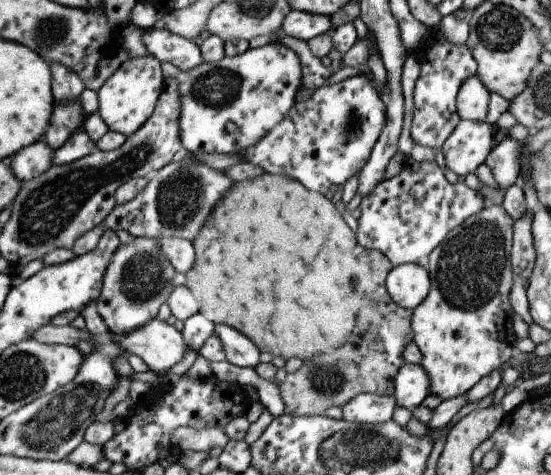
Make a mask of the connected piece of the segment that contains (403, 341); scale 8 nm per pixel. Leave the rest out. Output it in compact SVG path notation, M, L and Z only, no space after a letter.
M363 248L358 254L358 279L356 287L370 287L370 297L362 299L356 314L355 327L352 328L351 336L342 344L340 349L327 354L319 354L312 359L302 362L295 372L286 374L284 379L277 385L280 397L284 404L284 414L293 416L324 415L324 410L330 406L344 405L359 393L371 393L379 396L393 395L393 379L397 371L405 364L403 359L404 348L412 343L412 330L410 327L411 310L400 307L392 301L385 288L385 277L392 269L390 261L378 250Z

